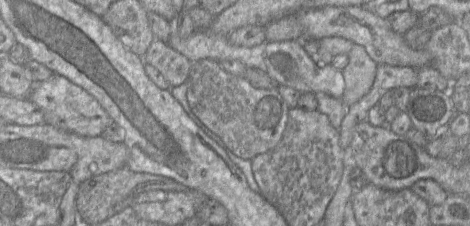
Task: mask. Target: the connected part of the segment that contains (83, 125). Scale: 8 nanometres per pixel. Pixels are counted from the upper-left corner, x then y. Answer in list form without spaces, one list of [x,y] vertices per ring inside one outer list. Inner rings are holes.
[[[54,74],[48,80],[35,83],[29,99],[42,110],[46,124],[80,136],[100,136],[109,125],[115,123],[91,94],[58,74]]]

